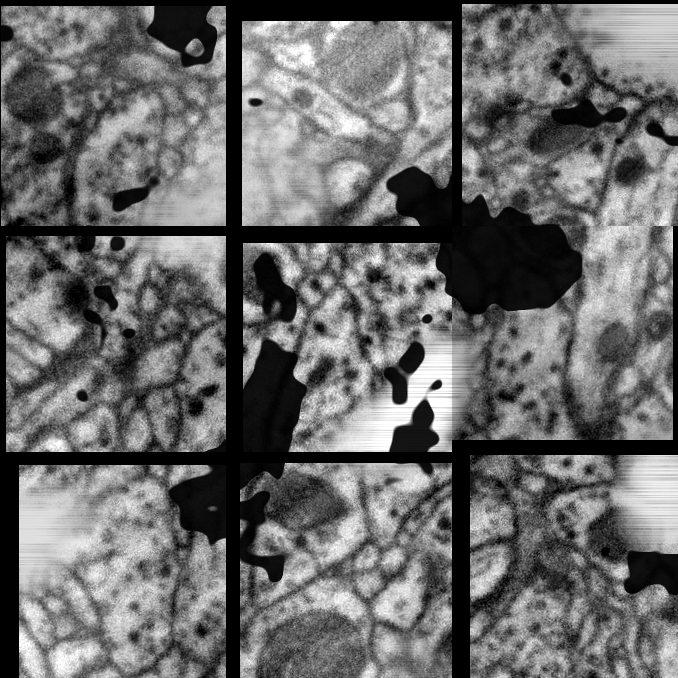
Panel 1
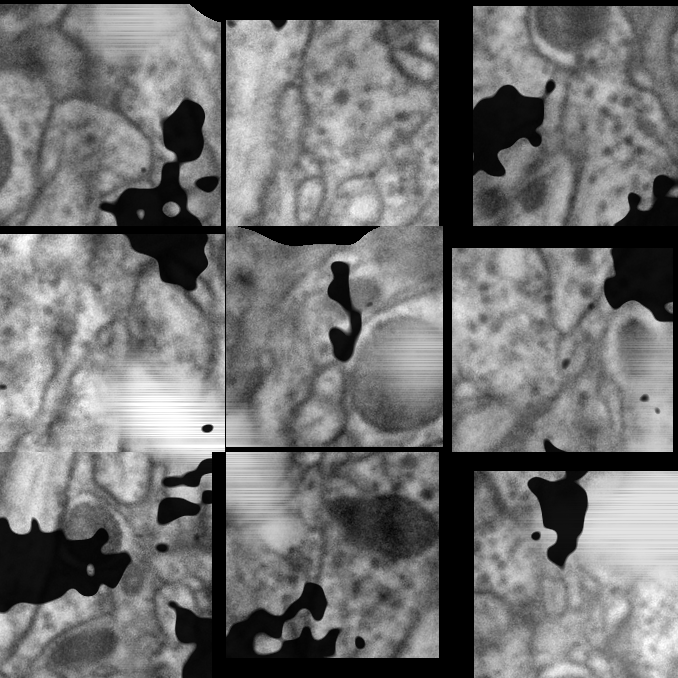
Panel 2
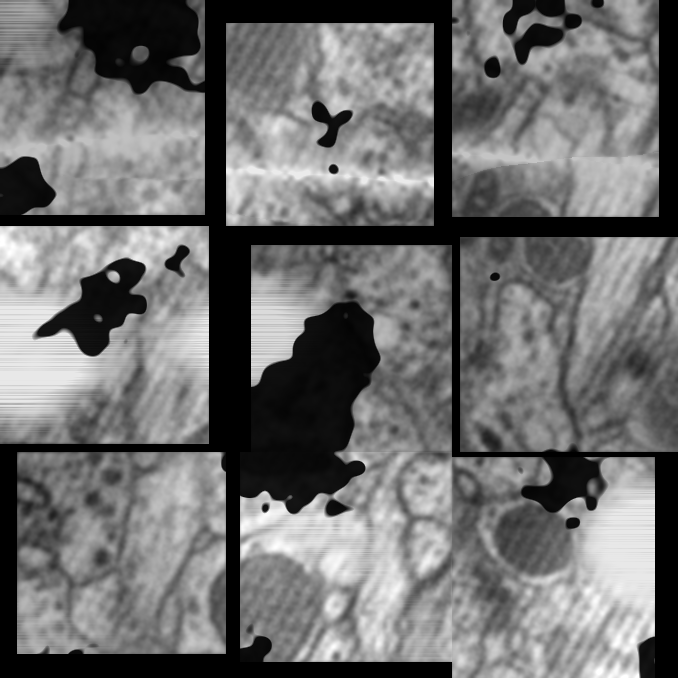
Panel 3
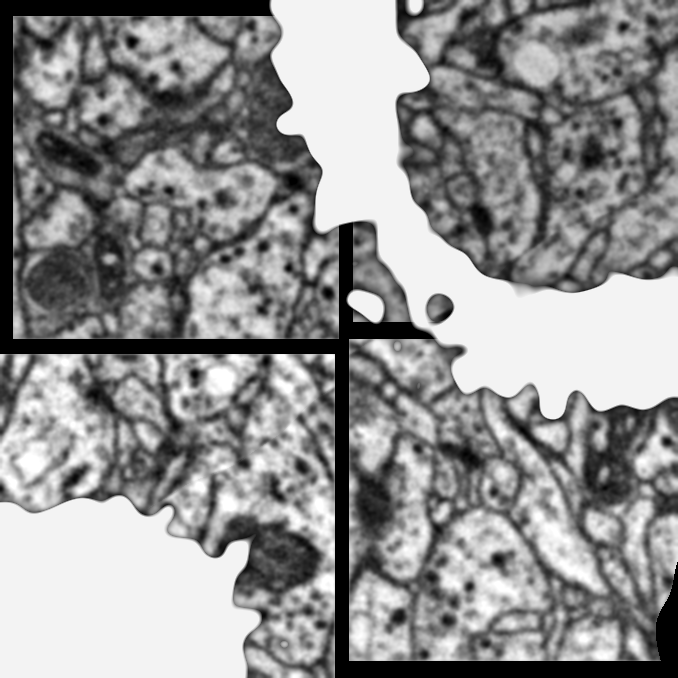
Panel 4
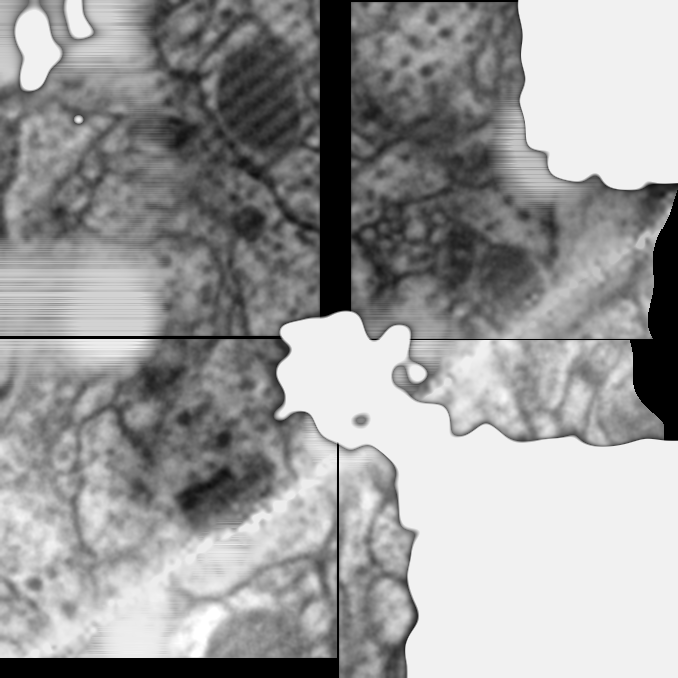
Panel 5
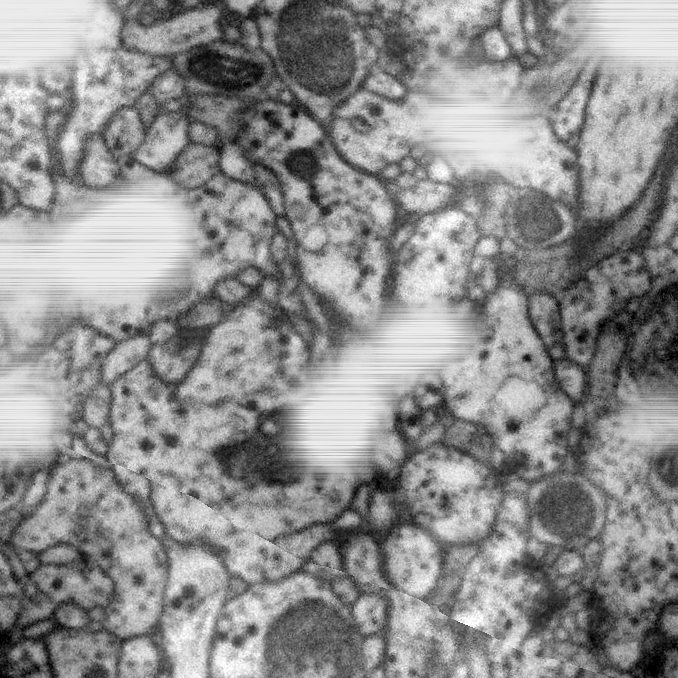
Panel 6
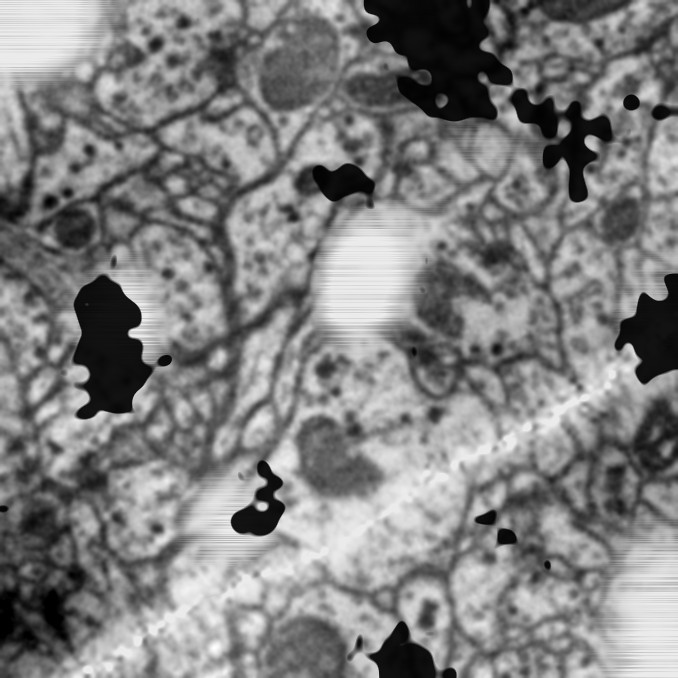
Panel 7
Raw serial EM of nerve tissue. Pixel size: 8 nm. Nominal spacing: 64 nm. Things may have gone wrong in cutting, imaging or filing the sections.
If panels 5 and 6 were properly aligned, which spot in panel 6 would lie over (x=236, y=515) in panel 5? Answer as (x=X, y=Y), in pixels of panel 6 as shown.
(x=266, y=467)

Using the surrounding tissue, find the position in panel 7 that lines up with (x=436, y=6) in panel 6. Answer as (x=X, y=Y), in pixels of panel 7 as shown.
(x=178, y=18)

